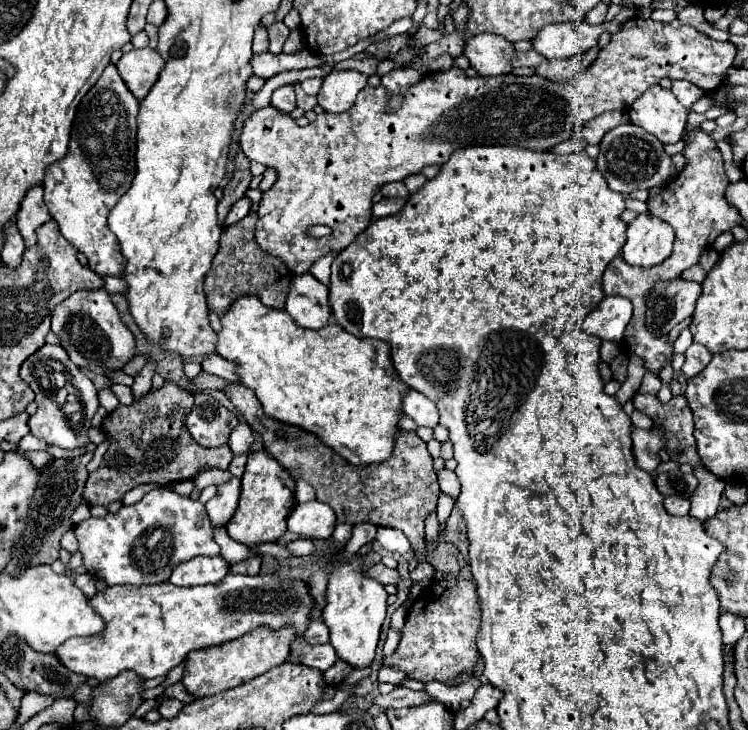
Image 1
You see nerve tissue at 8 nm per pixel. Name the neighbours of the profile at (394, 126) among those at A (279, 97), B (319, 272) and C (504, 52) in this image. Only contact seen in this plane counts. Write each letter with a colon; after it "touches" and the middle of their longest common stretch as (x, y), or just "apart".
A: touches (278, 112)
B: touches (320, 258)
C: touches (495, 75)

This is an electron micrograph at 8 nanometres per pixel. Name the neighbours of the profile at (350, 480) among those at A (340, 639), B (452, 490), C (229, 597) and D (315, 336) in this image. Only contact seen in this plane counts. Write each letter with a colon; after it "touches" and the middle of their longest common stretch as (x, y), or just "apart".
A: touches (344, 524)
B: touches (438, 482)
C: apart
D: touches (315, 433)

